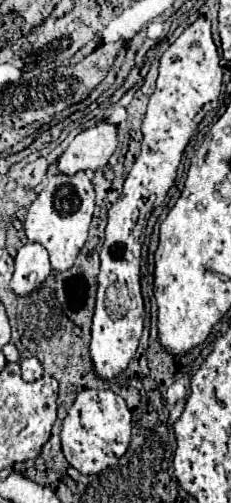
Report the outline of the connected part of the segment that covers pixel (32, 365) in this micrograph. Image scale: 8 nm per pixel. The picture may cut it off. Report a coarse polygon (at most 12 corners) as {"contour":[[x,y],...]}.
{"contour":[[34,355],[20,361],[22,377],[36,381],[42,377],[42,363]]}

